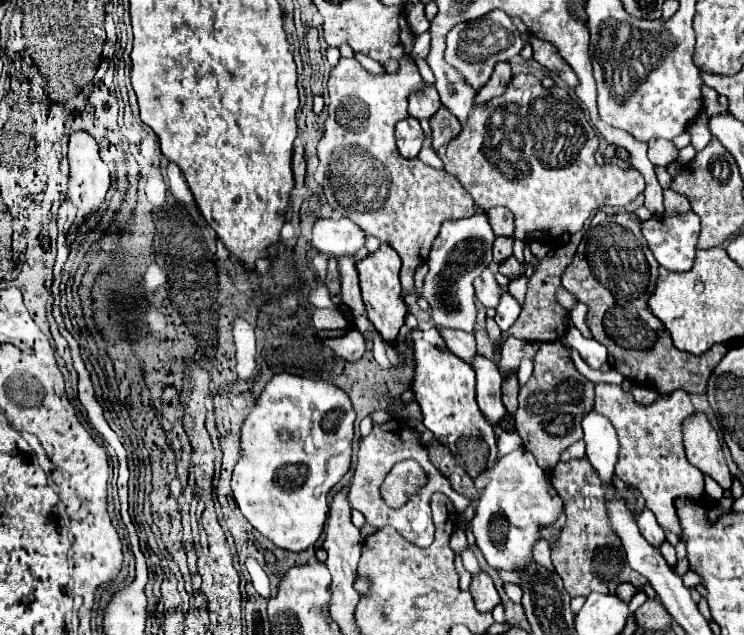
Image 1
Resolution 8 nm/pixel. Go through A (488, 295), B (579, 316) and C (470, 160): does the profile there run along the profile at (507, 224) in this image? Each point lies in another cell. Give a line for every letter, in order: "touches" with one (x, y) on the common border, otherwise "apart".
A: apart
B: apart
C: touches (510, 211)

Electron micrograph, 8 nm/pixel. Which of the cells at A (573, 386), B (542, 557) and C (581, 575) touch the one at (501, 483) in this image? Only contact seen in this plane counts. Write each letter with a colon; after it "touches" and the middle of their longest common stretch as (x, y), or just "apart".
A: touches (536, 460)
B: touches (533, 549)
C: touches (558, 493)

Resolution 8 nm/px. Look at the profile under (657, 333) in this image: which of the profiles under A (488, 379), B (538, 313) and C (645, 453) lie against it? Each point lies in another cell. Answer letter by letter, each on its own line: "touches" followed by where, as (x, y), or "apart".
A: apart
B: touches (575, 251)
C: touches (675, 390)

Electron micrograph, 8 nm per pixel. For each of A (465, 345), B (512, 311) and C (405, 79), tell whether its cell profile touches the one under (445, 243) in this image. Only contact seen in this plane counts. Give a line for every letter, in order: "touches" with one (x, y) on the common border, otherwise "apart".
A: touches (454, 328)
B: apart
C: touches (440, 228)

